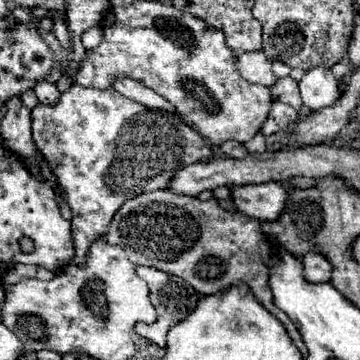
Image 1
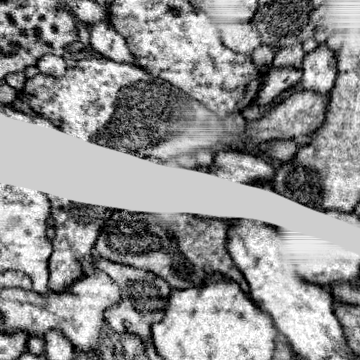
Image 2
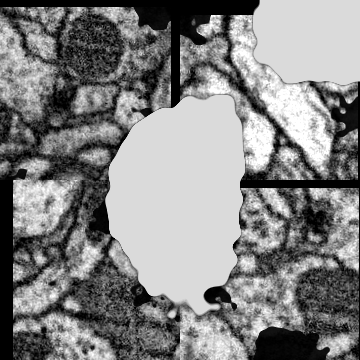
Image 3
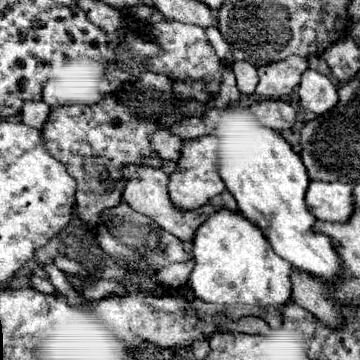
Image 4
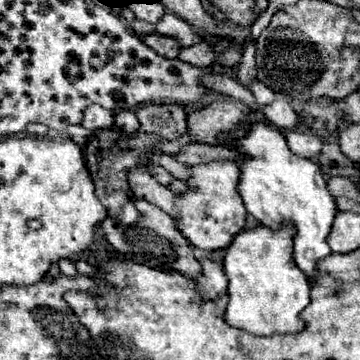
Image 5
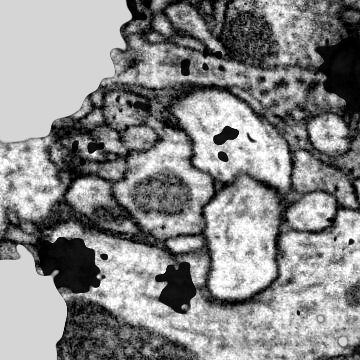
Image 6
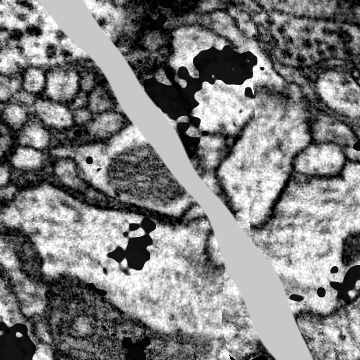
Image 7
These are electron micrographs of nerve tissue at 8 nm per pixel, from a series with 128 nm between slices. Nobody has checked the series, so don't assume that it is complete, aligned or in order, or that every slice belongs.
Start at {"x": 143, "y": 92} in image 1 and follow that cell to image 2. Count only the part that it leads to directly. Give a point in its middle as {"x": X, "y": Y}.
{"x": 111, "y": 46}

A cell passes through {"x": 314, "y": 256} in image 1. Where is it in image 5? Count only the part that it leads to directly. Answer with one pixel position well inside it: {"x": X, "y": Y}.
{"x": 350, "y": 232}

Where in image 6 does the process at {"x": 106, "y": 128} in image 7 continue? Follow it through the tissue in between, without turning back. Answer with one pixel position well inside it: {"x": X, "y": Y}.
{"x": 139, "y": 138}

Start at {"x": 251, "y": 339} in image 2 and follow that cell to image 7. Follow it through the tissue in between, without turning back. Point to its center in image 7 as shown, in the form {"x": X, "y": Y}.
{"x": 269, "y": 130}

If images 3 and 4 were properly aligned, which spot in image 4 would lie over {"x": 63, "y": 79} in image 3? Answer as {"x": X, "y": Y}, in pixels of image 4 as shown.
{"x": 241, "y": 57}

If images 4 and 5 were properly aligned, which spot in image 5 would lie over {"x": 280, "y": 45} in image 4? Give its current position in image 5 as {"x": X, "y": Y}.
{"x": 318, "y": 79}

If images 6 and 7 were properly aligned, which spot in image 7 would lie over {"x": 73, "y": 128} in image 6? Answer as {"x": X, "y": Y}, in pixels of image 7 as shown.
{"x": 59, "y": 108}

